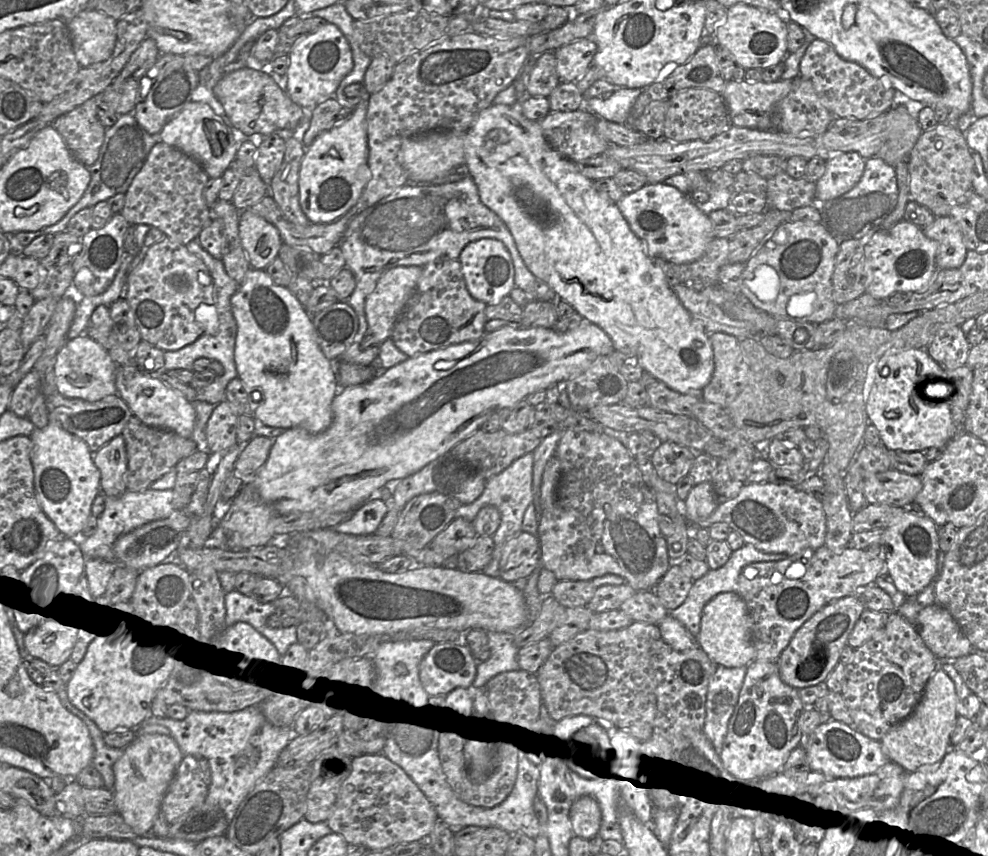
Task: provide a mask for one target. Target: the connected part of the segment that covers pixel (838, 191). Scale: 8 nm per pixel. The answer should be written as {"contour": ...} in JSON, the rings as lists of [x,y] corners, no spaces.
{"contour":[[[843,152],[826,162],[824,175],[816,182],[816,202],[826,202],[850,191],[861,179],[866,159],[857,152]]]}

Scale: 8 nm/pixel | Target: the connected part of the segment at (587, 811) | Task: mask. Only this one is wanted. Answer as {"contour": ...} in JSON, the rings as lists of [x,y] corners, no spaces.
{"contour":[[[584,795],[572,803],[569,818],[573,834],[589,840],[599,831],[601,810],[594,799]]]}

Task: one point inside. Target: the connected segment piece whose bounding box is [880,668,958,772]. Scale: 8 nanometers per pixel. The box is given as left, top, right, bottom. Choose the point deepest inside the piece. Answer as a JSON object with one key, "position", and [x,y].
{"position":[922,739]}

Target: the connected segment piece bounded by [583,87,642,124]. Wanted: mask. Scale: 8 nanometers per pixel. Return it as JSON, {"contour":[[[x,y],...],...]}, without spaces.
{"contour":[[[622,87],[612,92],[606,100],[601,100],[598,97],[586,98],[585,100],[583,96],[583,107],[595,113],[598,117],[624,124],[641,91],[642,89],[639,88]]]}

